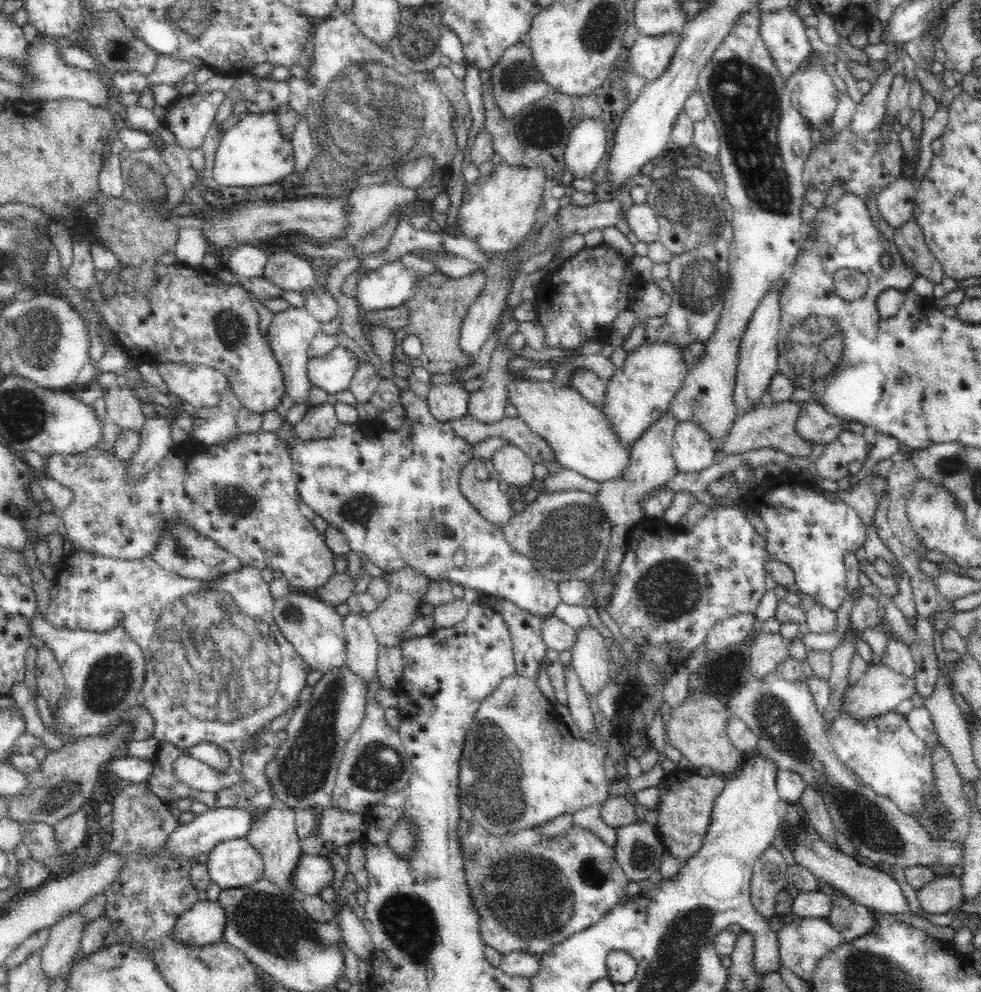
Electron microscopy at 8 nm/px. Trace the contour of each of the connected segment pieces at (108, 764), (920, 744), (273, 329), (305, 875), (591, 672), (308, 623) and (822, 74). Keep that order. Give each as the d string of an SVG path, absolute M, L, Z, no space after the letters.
M114 756L111 761L106 760L101 767L114 772L123 781L114 783L114 790L120 790L126 783L146 783L148 776L152 774L152 761L135 756Z
M898 710L866 720L854 719L850 713L841 711L825 729L842 763L876 794L891 798L904 814L914 816L911 812L922 809L924 797L932 796L932 749L914 734Z
M289 306L286 310L274 314L270 326L268 327L266 338L270 343L270 348L278 360L285 384L285 394L295 403L304 404L309 407L310 382L307 373L307 350L311 340L320 329L319 323L305 307Z
M302 850L298 864L293 870L294 889L301 896L314 896L331 886L334 867L330 859L322 855L310 855Z
M589 625L577 630L576 640L571 648L571 665L574 671L576 671L576 675L578 675L578 679L584 688L586 696L591 694L595 697L595 700L598 692L610 682L610 674L608 673L610 660L604 640L602 634L595 627Z
M288 593L275 599L273 617L286 640L313 670L325 673L338 669L345 662L346 639L343 633L343 618L338 614L336 606L312 596Z
M813 63L794 74L785 84L794 108L809 126L820 130L824 122L832 119L839 91L824 66Z

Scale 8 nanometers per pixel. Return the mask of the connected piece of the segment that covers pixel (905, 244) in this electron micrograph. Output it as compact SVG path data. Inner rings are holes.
M912 217L908 222L901 224L896 230L892 241L898 247L906 265L912 267L918 276L925 276L934 284L943 283L944 269L942 264L932 255L926 244L922 228Z

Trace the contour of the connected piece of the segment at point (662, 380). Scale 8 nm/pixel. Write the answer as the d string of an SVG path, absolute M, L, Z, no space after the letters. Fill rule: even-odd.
M645 340L635 351L627 353L623 366L606 381L606 401L601 405L601 412L608 418L625 448L630 449L667 412L670 401L689 373L682 352L680 347L670 343Z

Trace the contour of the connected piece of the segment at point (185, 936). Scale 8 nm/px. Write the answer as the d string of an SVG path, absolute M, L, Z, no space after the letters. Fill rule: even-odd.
M198 901L180 916L172 935L192 947L215 945L223 942L226 915L217 901Z

